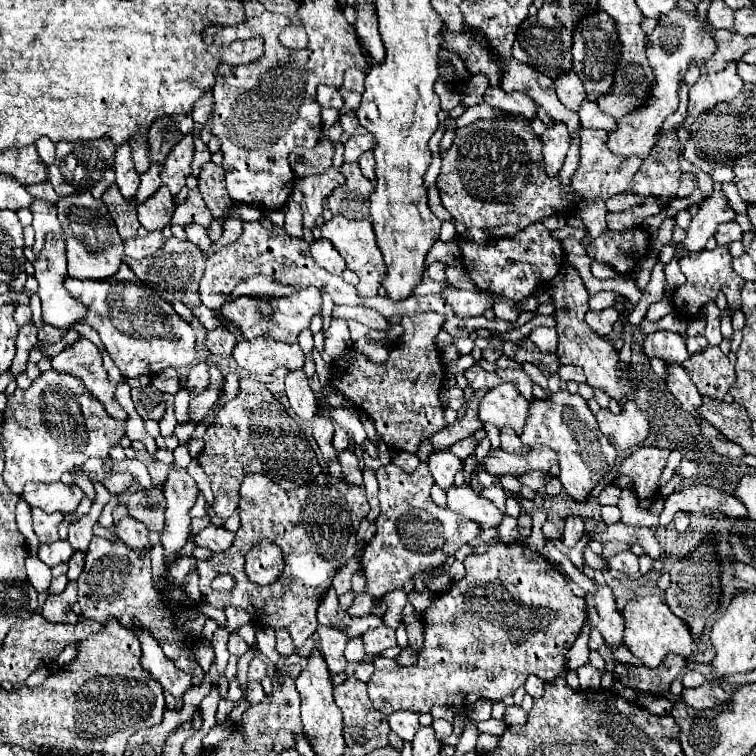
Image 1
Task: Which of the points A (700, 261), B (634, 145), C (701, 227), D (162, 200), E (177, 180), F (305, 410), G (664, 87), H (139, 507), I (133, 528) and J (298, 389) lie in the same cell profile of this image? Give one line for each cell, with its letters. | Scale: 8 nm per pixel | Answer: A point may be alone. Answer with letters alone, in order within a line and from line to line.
A
B G
C
D
E
F J
H
I

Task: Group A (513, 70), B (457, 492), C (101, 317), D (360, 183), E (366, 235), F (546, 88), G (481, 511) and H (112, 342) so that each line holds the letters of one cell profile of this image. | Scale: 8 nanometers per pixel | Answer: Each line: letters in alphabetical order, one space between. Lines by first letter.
A F
B G
C H
D
E

